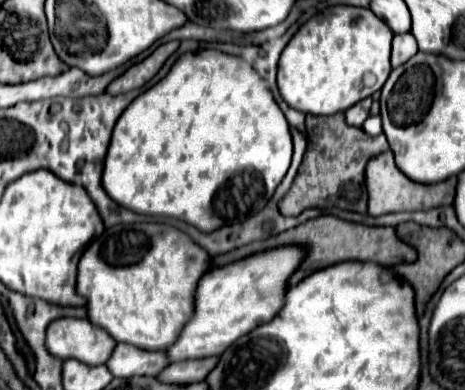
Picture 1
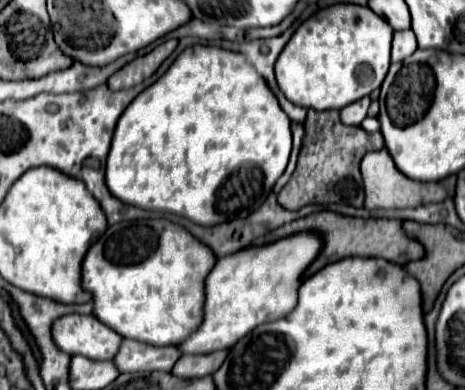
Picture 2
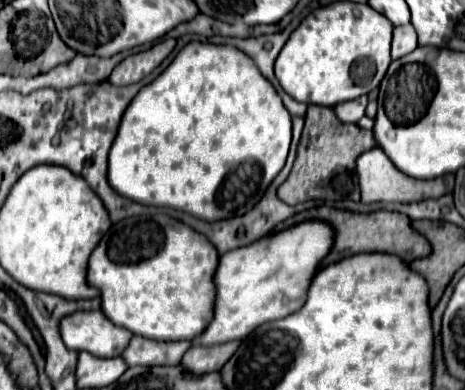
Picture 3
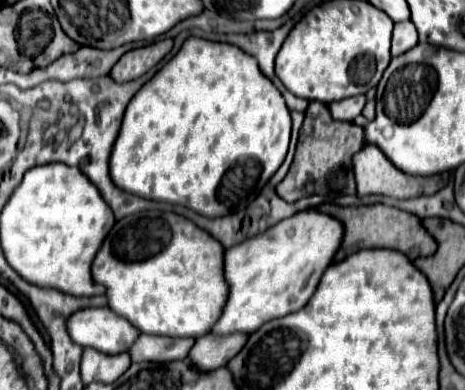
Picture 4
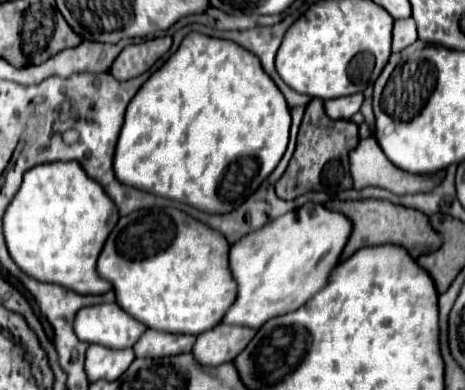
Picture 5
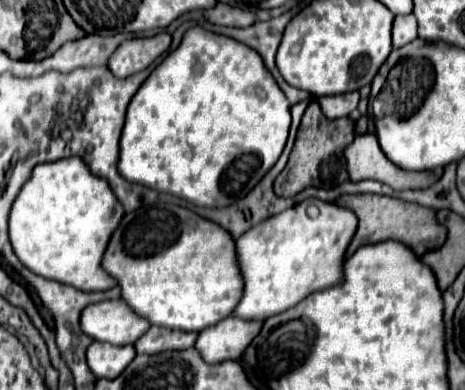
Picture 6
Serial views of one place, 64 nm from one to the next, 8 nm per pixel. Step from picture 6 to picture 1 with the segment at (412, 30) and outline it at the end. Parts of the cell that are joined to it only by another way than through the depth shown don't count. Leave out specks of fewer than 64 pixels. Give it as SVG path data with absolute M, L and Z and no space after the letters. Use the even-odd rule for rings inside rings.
M410 32L408 34L396 34L392 40L392 68L406 64L416 52L418 52L416 40Z

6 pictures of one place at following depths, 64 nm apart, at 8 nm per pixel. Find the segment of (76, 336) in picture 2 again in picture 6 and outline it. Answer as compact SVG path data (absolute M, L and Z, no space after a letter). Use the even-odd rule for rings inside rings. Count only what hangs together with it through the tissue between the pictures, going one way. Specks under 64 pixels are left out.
M108 300L86 306L80 316L80 328L92 340L126 346L134 344L150 324L140 320L122 300Z

